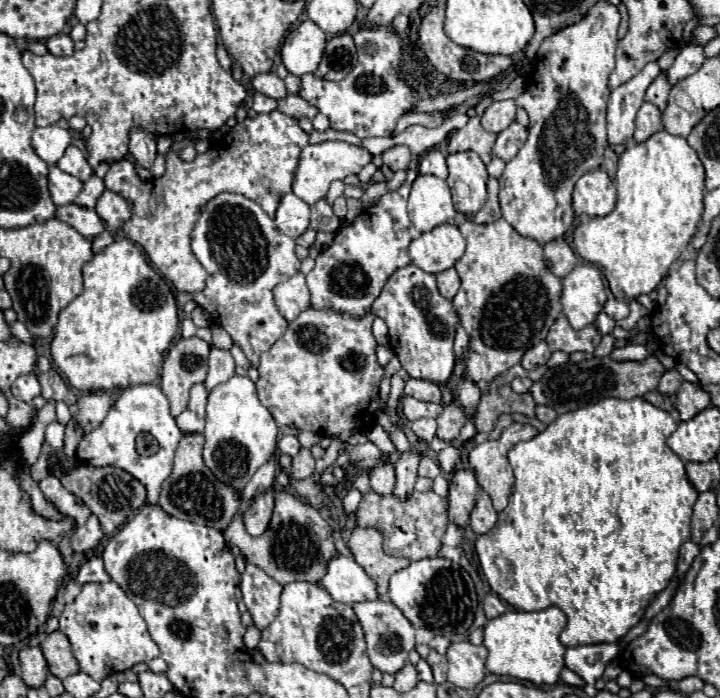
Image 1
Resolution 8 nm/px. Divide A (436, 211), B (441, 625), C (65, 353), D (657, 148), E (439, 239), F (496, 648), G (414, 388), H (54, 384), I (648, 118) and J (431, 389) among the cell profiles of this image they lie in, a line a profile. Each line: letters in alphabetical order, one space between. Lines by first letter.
A
B
C
D
E
F
G J
H
I

